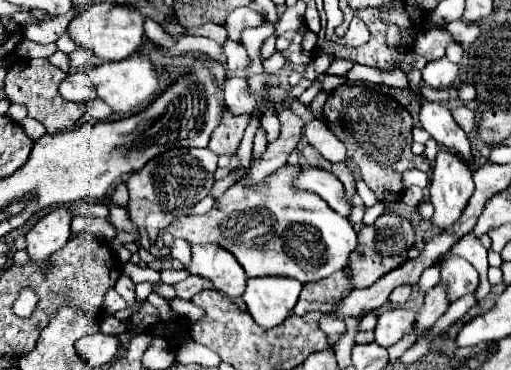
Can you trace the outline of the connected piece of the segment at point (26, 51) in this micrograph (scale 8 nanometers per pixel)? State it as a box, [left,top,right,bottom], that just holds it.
[16,39,58,57]

